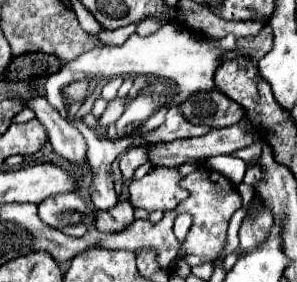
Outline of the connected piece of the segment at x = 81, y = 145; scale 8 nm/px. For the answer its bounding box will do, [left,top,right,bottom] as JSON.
[27,95,85,165]

